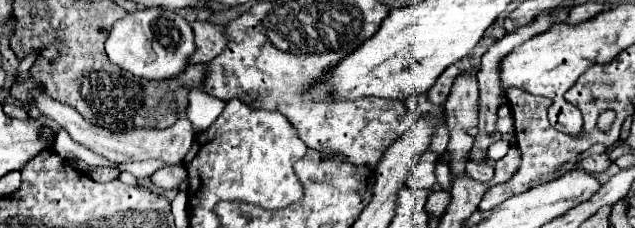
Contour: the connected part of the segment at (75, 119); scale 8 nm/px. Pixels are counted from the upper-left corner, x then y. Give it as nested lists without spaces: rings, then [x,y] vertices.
[[[38,88],[38,92],[34,92],[34,100],[30,100],[30,104],[34,104],[44,116],[52,118],[56,124],[60,124],[76,142],[84,144],[86,148],[94,150],[96,154],[104,156],[110,162],[136,162],[136,160],[148,160],[148,158],[156,158],[162,160],[164,164],[180,164],[186,156],[186,152],[192,148],[192,140],[194,140],[194,128],[192,122],[188,118],[180,118],[174,126],[166,128],[166,130],[132,130],[132,132],[110,132],[106,128],[94,126],[88,120],[82,120],[82,116],[56,100],[50,100],[50,96],[46,96],[46,92],[42,92],[42,88]]]

